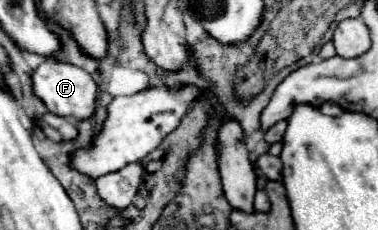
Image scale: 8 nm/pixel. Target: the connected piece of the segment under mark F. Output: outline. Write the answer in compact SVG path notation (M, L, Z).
M47 58L31 76L35 96L45 104L51 114L57 116L73 116L75 120L85 120L95 110L97 98L97 84L93 82L91 74L79 66L57 62L55 58Z

